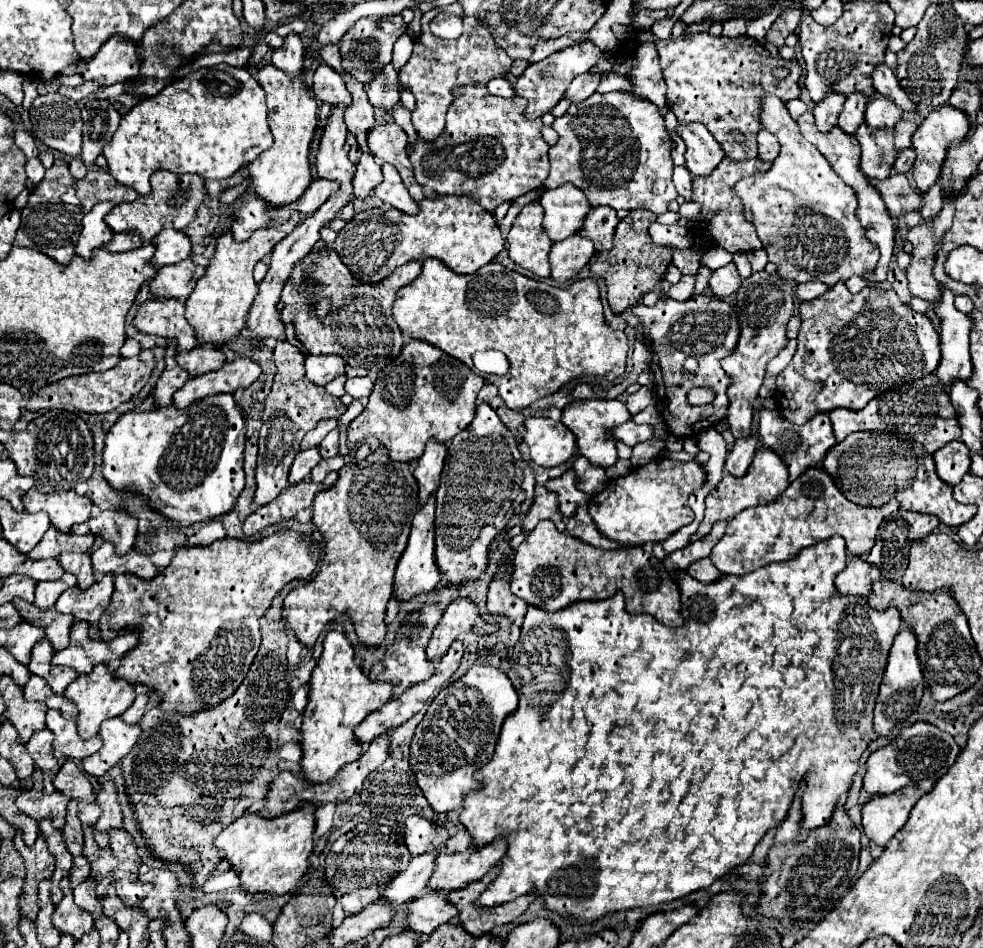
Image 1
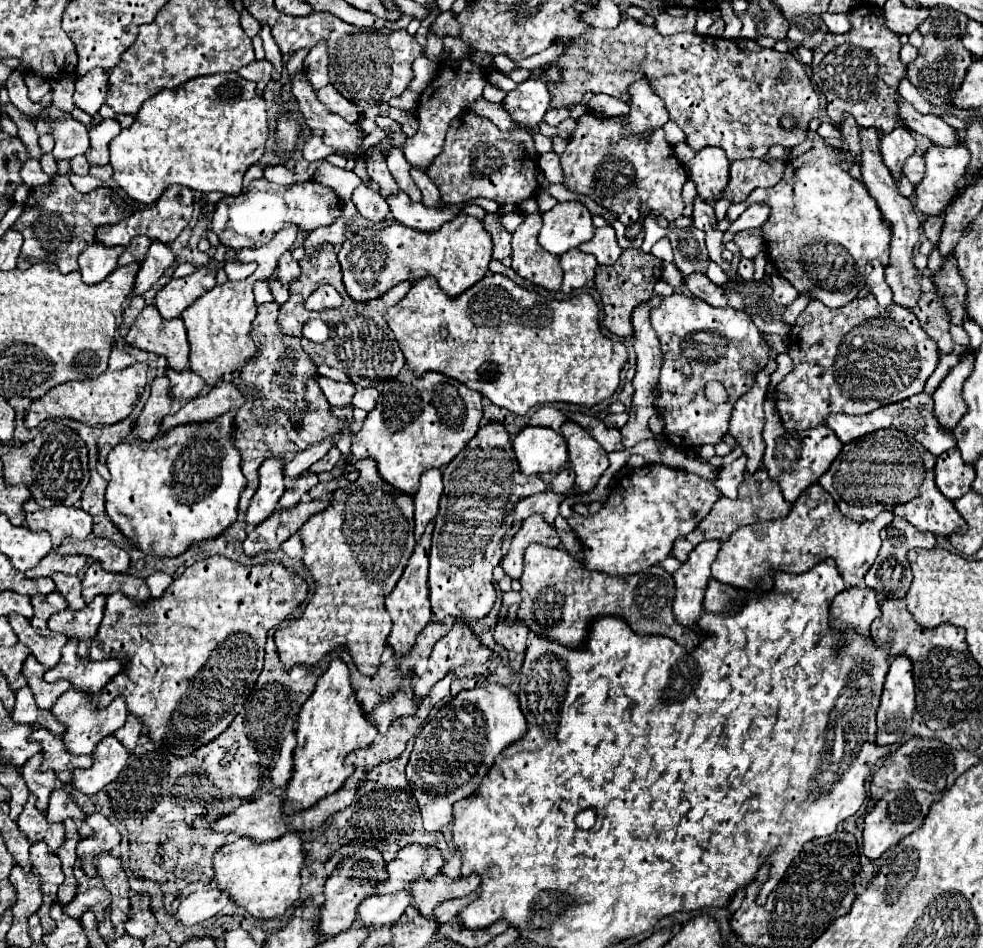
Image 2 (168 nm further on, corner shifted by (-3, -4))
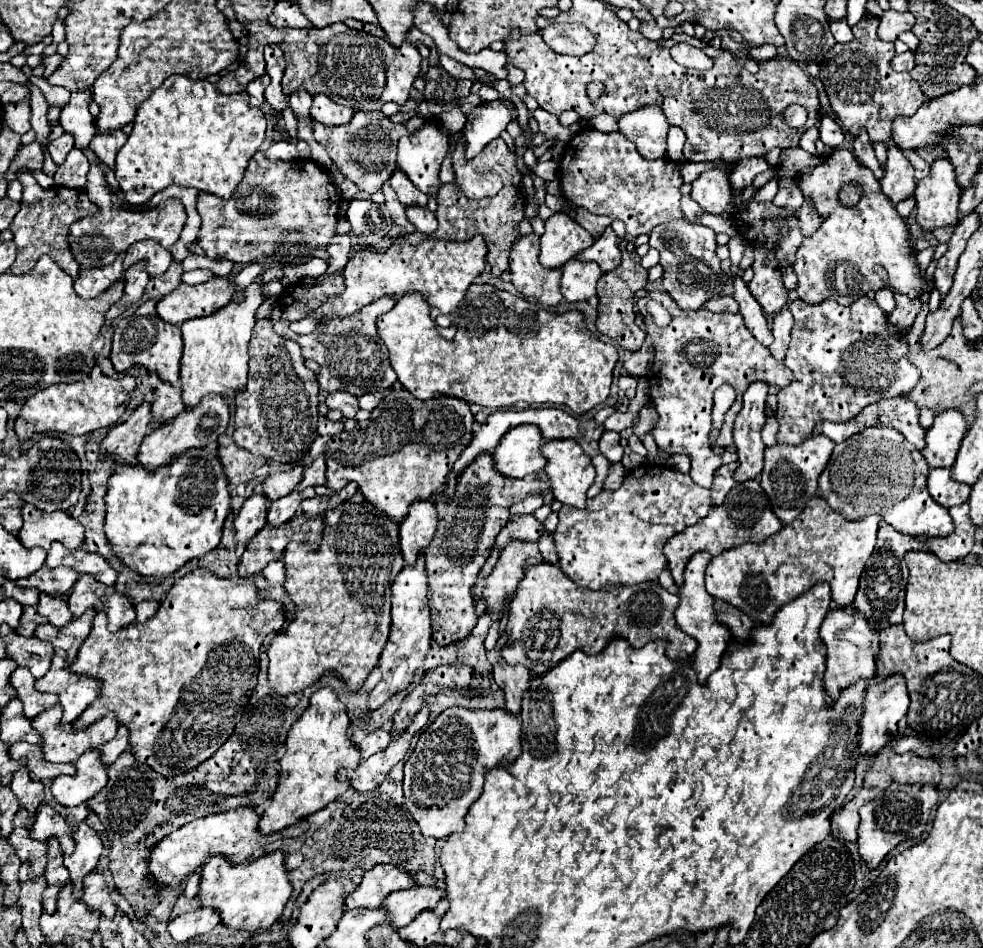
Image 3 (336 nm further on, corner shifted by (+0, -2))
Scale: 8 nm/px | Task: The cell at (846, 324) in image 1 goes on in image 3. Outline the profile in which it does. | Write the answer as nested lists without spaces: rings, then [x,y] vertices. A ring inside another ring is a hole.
[[[864,295],[846,307],[838,305],[834,299],[822,301],[820,305],[808,305],[796,299],[788,305],[788,309],[794,315],[794,327],[784,363],[794,371],[794,381],[778,393],[778,443],[800,445],[812,435],[816,423],[846,423],[854,419],[866,405],[878,403],[886,397],[900,397],[912,391],[912,387],[916,385],[918,371],[916,367],[912,367],[912,363],[908,363],[908,343],[904,343],[902,335],[896,335],[892,329],[888,329],[888,319],[874,299]]]

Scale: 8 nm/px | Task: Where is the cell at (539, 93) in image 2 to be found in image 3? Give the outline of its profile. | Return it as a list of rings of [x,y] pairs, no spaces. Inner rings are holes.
[[[498,99],[490,103],[478,105],[466,121],[464,127],[464,145],[466,145],[466,159],[474,159],[490,141],[494,141],[500,131],[516,115],[516,107],[508,99]]]

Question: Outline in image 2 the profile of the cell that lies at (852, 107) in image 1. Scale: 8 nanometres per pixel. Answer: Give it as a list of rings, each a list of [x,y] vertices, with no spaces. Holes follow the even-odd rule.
[[[861,127],[859,129],[859,143],[861,143],[861,181],[867,185],[867,191],[871,193],[871,197],[877,201],[881,213],[883,213],[883,221],[889,225],[891,229],[891,243],[889,243],[889,265],[885,267],[885,275],[887,275],[887,283],[893,289],[893,301],[897,305],[903,307],[913,307],[915,301],[919,299],[919,285],[917,285],[917,277],[919,271],[915,269],[911,257],[913,257],[913,247],[919,243],[921,233],[919,233],[919,219],[913,211],[913,203],[903,197],[897,191],[897,185],[889,173],[889,169],[883,165],[883,159],[879,157],[879,133],[875,127]]]

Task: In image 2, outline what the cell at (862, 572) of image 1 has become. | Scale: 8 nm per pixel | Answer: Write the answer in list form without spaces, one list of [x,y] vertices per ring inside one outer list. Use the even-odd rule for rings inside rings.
[[[849,587],[839,593],[831,603],[831,625],[835,629],[855,629],[869,633],[871,621],[879,617],[879,601],[873,589]]]

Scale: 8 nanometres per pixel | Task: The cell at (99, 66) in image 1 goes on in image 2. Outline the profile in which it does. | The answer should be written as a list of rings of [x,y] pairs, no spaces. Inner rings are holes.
[[[91,69],[87,75],[75,81],[75,107],[81,107],[89,115],[95,115],[99,107],[105,103],[107,87],[109,85],[109,71],[105,69]]]

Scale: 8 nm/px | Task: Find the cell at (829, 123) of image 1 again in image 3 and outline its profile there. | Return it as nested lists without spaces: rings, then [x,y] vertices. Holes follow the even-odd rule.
[[[860,131],[860,135],[854,139],[854,153],[856,153],[856,159],[874,173],[876,179],[882,179],[884,177],[884,169],[880,167],[876,155],[874,155],[872,139],[868,137],[866,131]]]

